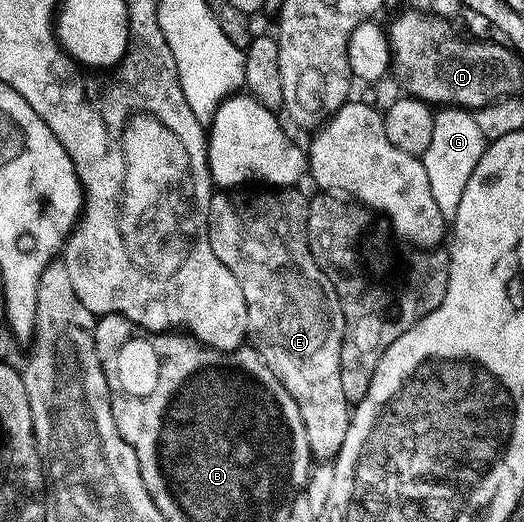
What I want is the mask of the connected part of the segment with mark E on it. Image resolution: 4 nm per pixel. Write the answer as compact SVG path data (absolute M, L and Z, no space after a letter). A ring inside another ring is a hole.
M279 187L274 191L255 191L259 193L247 193L251 191L215 191L211 194L209 203L209 215L207 216L207 234L209 243L213 247L213 255L233 271L233 279L241 283L241 295L245 295L247 304L247 337L250 348L255 349L261 355L261 359L277 375L277 379L293 395L297 407L301 411L301 419L305 419L305 435L309 435L309 447L312 458L328 457L334 459L339 456L341 443L345 443L345 431L351 422L352 410L349 402L345 399L345 391L341 391L341 359L345 356L345 334L347 331L347 319L343 316L343 308L339 302L337 291L333 283L322 274L321 269L314 262L314 257L310 253L310 243L307 239L307 213L308 198L302 192L291 187Z

